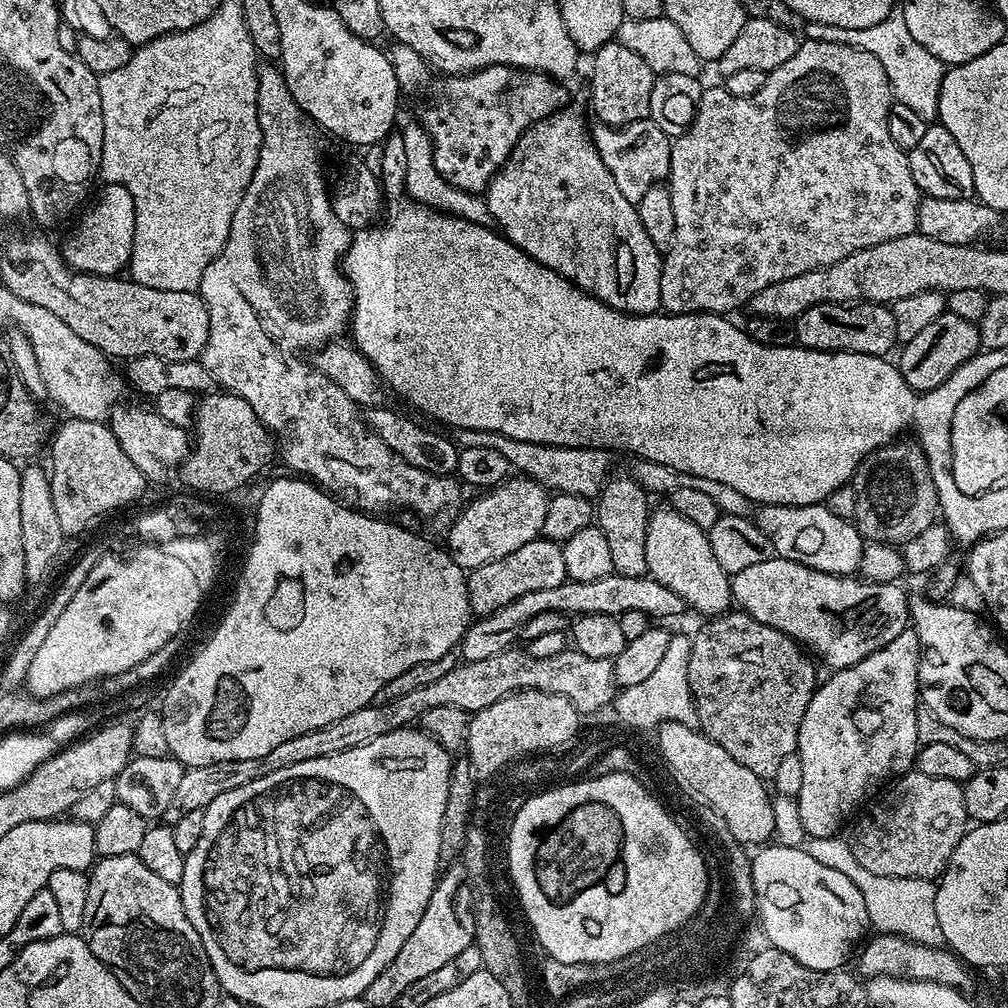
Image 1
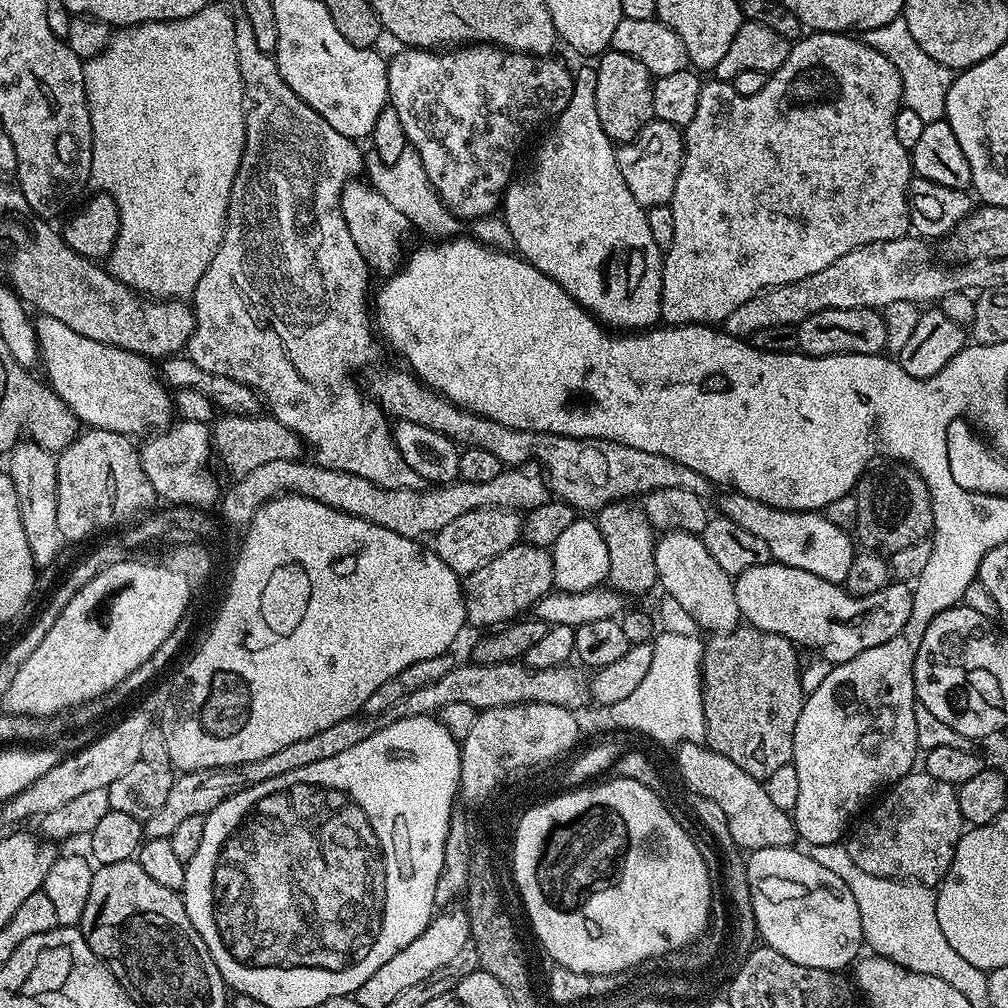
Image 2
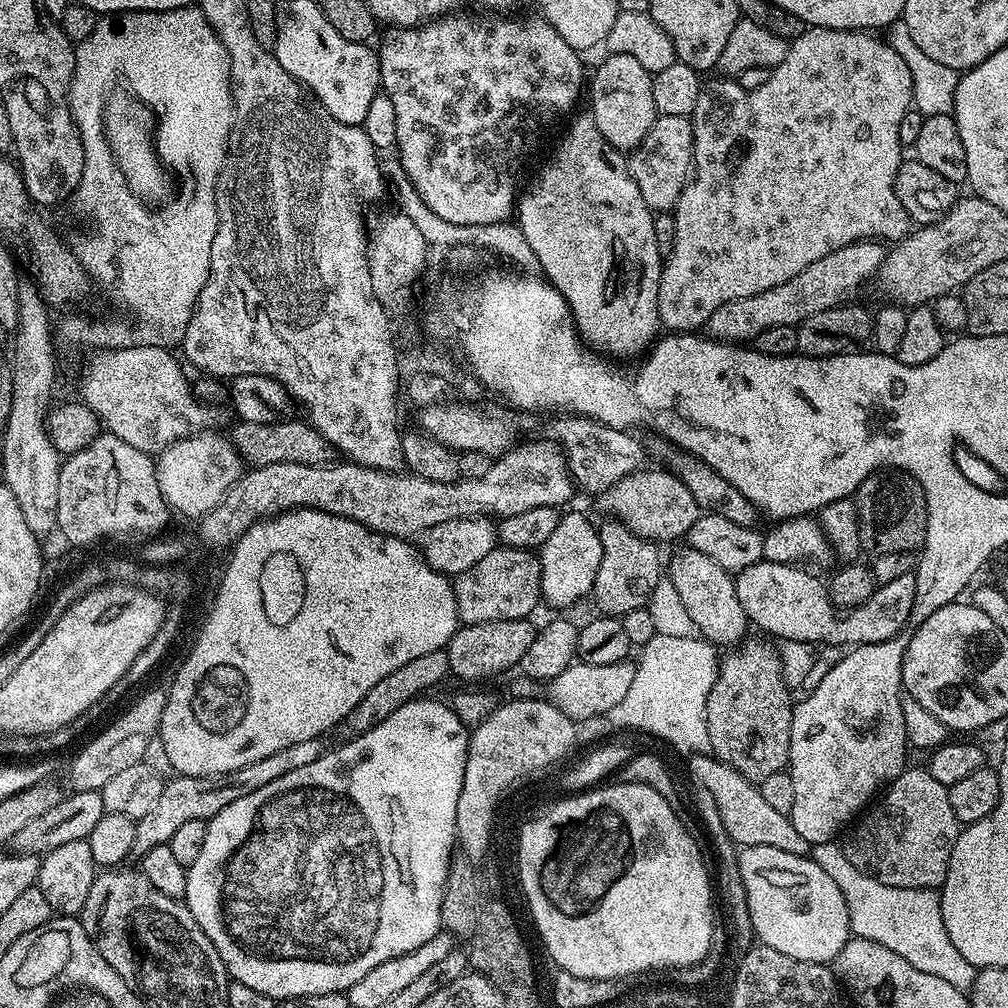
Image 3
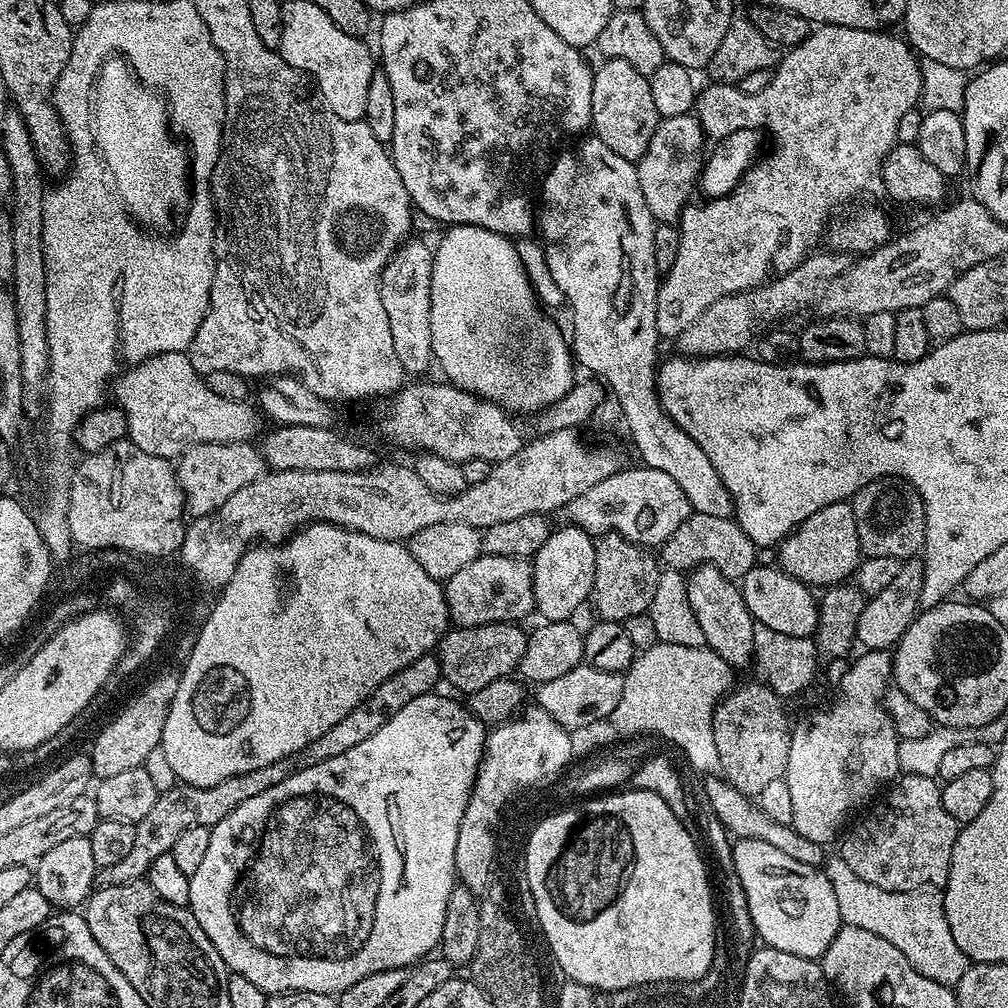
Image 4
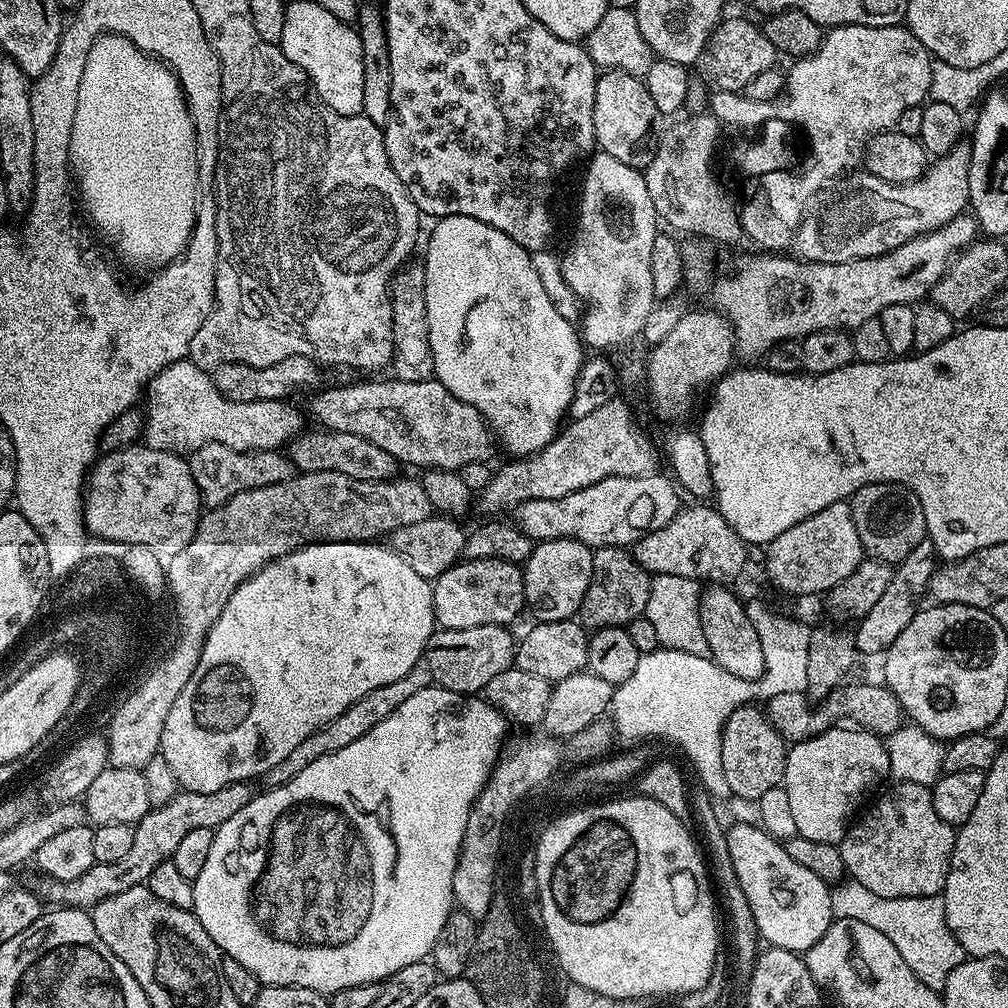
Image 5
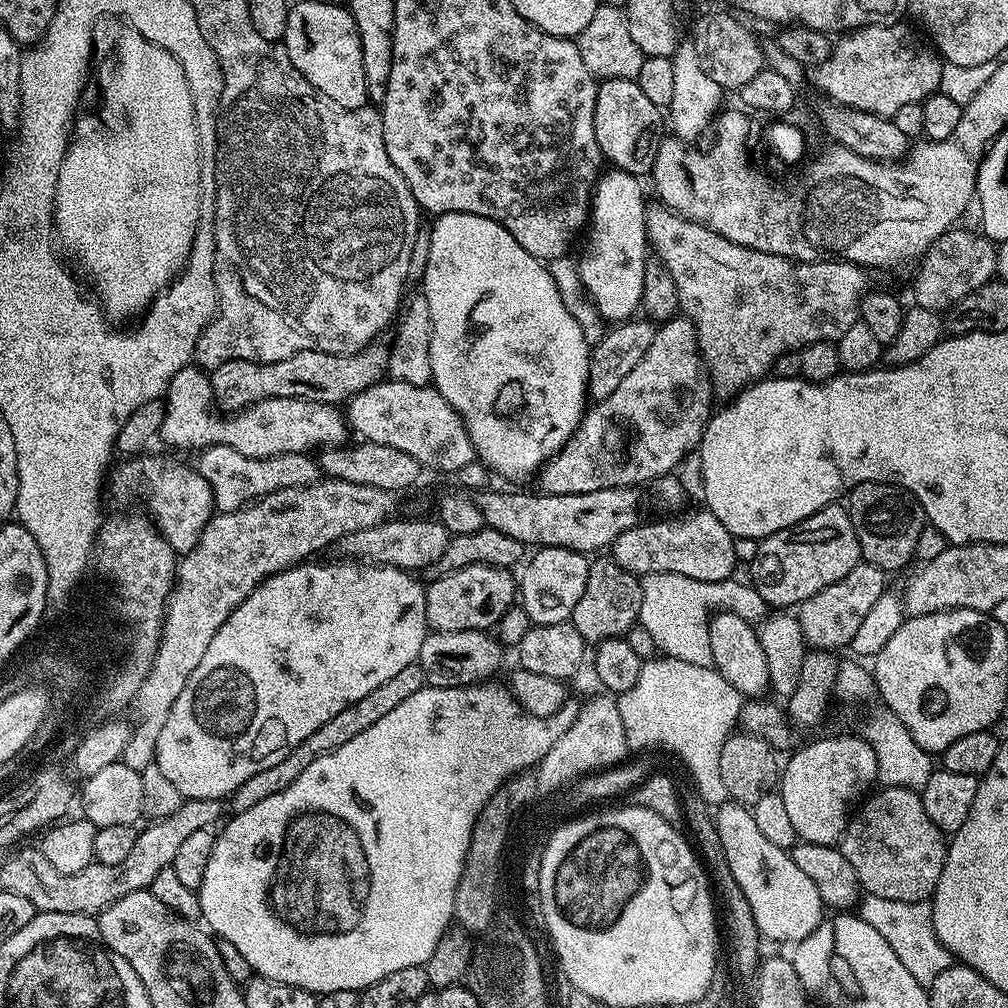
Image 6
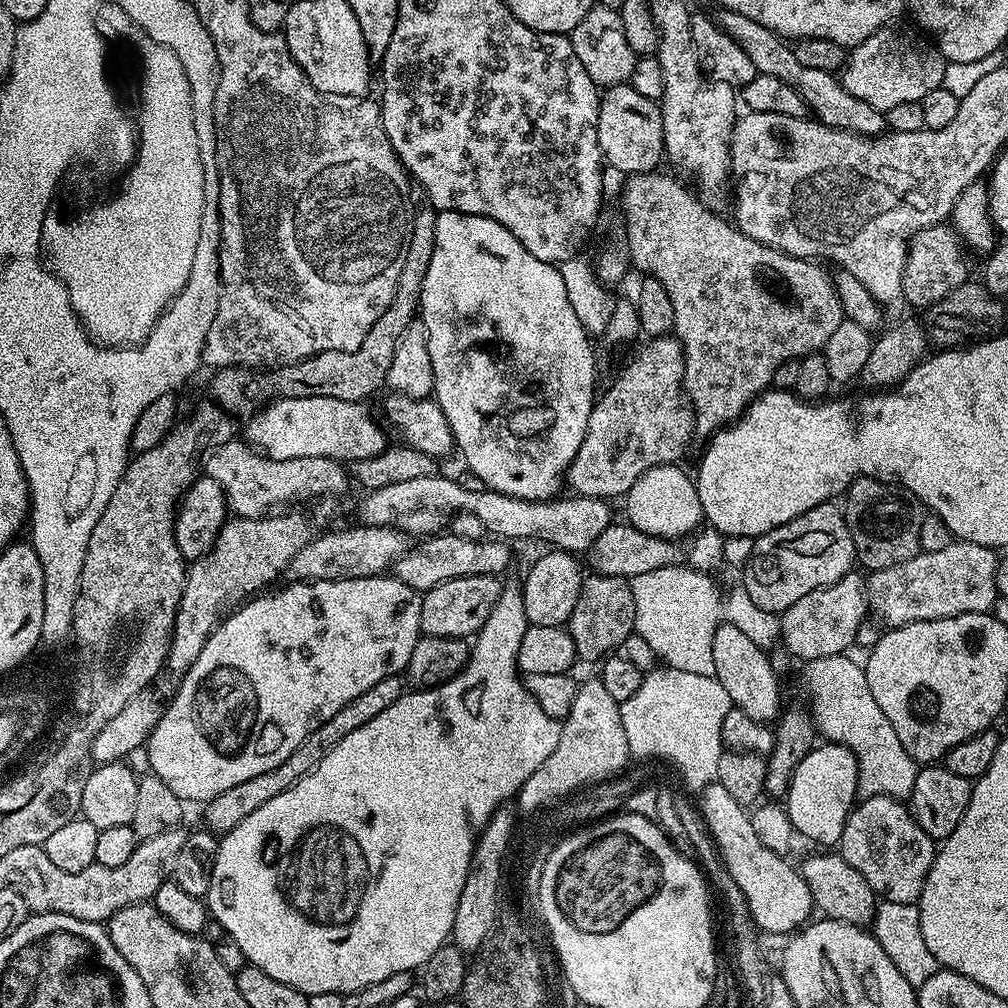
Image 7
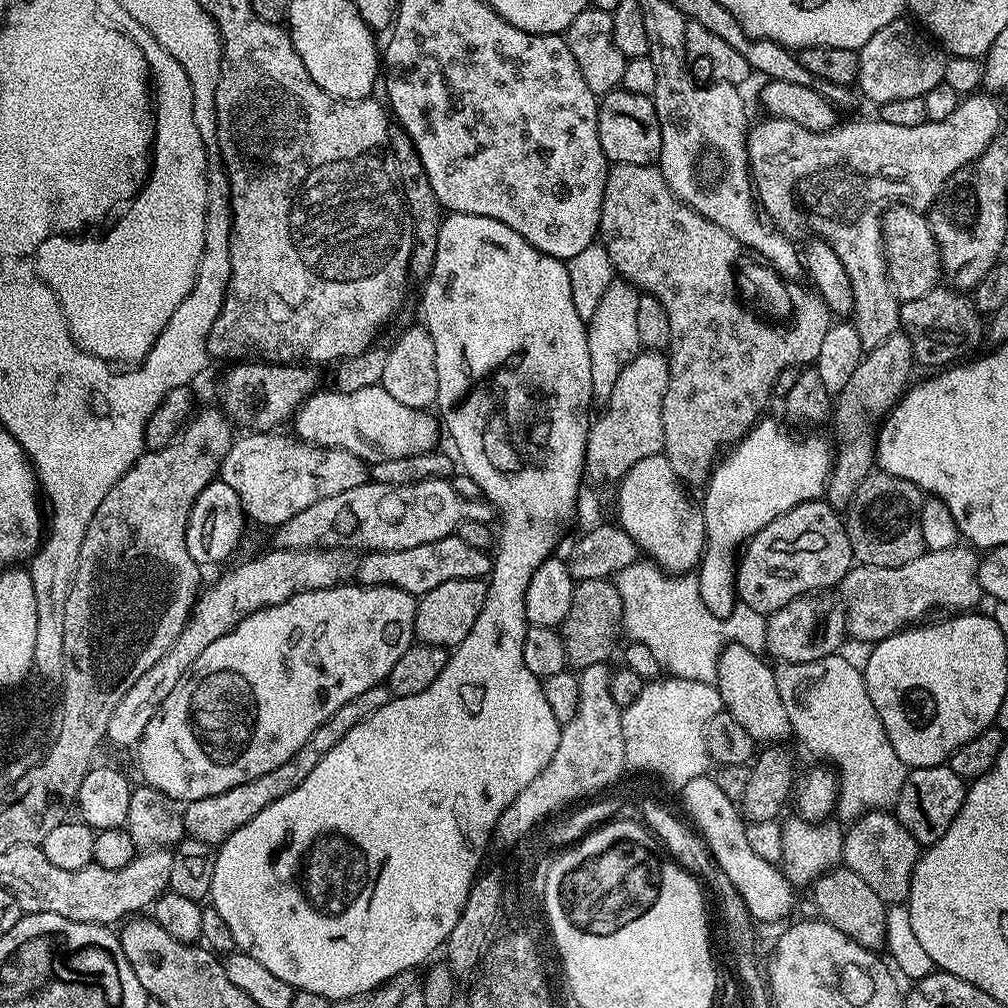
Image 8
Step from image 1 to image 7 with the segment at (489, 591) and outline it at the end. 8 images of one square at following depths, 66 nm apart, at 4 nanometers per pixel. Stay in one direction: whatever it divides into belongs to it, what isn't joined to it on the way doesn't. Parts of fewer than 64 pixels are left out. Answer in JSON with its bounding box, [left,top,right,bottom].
[420,576,501,638]

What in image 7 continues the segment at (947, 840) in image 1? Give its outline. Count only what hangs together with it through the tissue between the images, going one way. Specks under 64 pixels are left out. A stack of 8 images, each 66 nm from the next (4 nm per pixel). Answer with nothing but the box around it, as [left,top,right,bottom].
[838,796,937,904]

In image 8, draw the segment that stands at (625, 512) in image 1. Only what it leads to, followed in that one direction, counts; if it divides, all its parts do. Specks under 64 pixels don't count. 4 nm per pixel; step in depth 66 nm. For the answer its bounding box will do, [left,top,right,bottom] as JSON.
[562,580,624,669]

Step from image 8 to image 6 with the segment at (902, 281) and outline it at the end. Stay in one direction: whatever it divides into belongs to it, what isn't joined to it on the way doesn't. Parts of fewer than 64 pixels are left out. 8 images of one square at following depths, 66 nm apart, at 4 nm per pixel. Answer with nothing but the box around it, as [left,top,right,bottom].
[912,227,997,313]

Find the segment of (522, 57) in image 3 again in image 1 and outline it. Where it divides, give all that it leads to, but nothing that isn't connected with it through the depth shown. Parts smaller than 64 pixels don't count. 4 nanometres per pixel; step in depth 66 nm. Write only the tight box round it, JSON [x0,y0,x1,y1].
[418,64,568,194]

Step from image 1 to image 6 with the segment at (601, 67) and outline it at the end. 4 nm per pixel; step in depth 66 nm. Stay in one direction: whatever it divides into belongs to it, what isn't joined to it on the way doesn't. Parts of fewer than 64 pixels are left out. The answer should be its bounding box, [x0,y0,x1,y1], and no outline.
[594,80,666,178]

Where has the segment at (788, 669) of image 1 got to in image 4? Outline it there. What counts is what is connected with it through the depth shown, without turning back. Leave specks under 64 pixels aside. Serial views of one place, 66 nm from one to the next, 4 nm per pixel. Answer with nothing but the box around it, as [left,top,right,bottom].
[713,682,793,797]

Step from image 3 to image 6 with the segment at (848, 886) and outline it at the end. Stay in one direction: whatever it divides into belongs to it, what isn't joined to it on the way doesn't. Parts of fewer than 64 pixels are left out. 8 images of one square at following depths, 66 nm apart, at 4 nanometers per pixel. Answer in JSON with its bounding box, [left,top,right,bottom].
[858,895,953,986]

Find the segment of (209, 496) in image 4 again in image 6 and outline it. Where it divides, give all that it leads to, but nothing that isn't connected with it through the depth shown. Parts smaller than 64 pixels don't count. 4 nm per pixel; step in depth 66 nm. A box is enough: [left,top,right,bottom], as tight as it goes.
[198,444,322,512]

